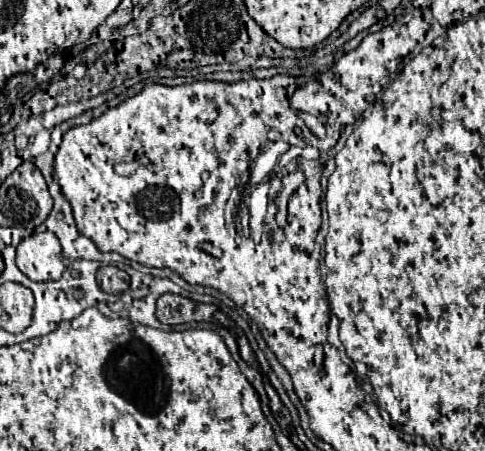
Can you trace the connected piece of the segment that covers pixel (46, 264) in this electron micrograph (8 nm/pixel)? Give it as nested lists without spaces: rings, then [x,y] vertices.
[[[53,232],[31,234],[17,246],[17,268],[35,282],[59,280],[65,272],[61,244]]]

